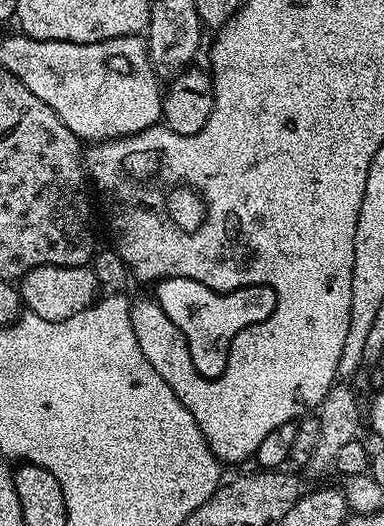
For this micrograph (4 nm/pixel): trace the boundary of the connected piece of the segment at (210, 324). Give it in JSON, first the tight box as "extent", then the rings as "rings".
{"extent":[155,277,277,379],"rings":[[[171,277],[160,279],[155,289],[155,301],[186,340],[193,366],[203,379],[217,379],[224,374],[232,340],[244,328],[264,323],[277,304],[276,290],[268,285],[246,285],[223,294],[189,277]]]}

